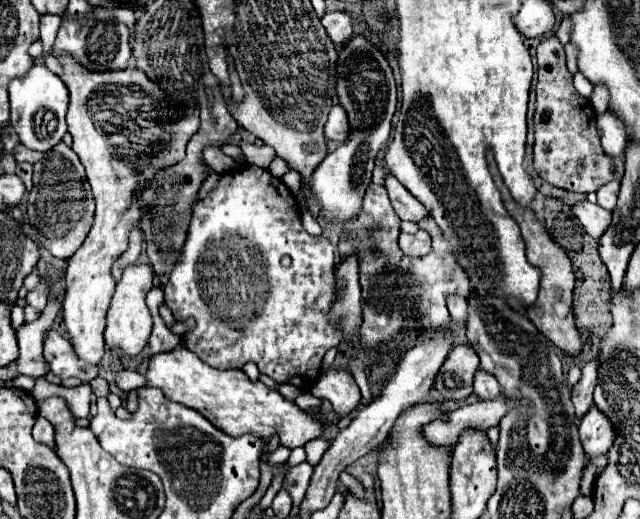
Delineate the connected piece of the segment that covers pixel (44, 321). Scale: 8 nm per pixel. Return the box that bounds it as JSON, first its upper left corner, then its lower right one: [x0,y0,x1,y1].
[17,301,61,378]

